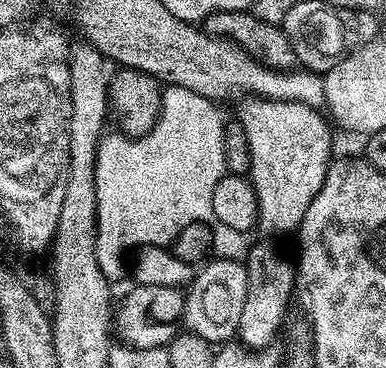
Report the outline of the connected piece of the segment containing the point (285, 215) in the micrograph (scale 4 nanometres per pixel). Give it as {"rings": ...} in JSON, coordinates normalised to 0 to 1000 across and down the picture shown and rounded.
{"rings":[[[632,266],[617,291],[619,332],[653,391],[648,486],[668,538],[671,628],[764,633],[813,549],[813,527],[834,516],[845,462],[865,432],[852,329],[769,272]]]}

